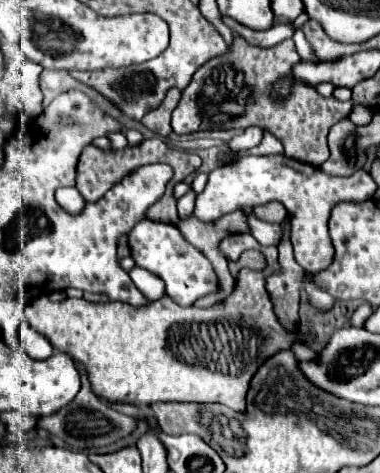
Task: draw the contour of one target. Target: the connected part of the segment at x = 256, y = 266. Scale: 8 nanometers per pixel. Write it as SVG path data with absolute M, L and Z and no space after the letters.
M245 251L238 262L228 261L231 274L236 279L239 271L243 267L252 268L253 270L262 270L266 266L266 261L259 251Z

